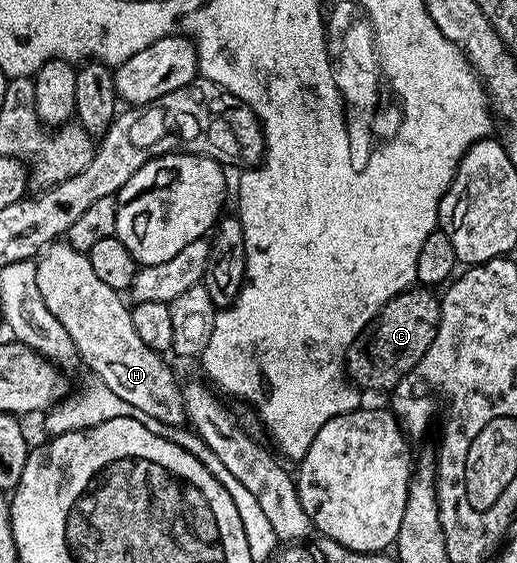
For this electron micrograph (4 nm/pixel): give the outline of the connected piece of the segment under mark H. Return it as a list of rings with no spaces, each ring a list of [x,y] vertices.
[[[55,242],[37,257],[35,268],[36,284],[40,288],[44,304],[72,338],[77,359],[82,364],[86,363],[98,375],[95,376],[97,383],[103,384],[117,397],[124,399],[137,410],[142,410],[148,418],[158,420],[163,426],[185,425],[186,411],[182,405],[182,389],[179,380],[174,378],[173,370],[162,361],[165,360],[163,353],[144,346],[144,341],[136,335],[127,301],[116,290],[112,290],[112,286],[107,286],[101,278],[96,278],[89,255],[76,251],[72,245],[65,242]]]

